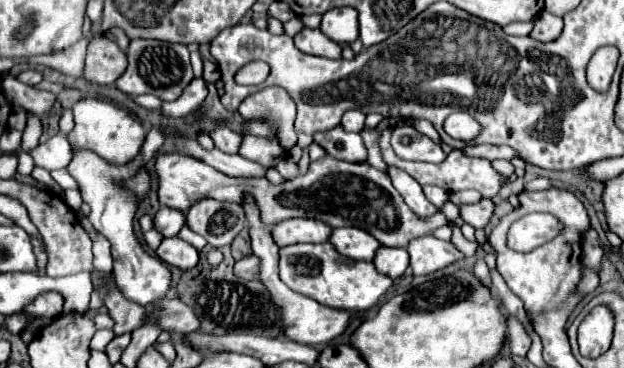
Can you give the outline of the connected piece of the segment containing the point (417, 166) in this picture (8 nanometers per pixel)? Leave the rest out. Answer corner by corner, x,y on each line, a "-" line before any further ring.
392,127
383,130
381,135
381,152
383,152
383,160
391,166
399,166
403,170
407,170
421,186
425,184
435,184
435,186
441,186
443,190
447,192
459,192
459,190
477,190
481,192
483,198
493,198
499,188
501,188
501,182
503,182
503,176
499,172
495,172
495,168
491,166
489,160
485,158
469,158
465,156
463,152
459,150
453,150
441,164
425,164
425,162
407,162
407,160
401,160
397,158
397,154
393,152
393,148
390,145
390,137
392,133

